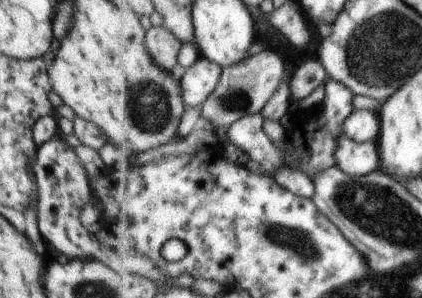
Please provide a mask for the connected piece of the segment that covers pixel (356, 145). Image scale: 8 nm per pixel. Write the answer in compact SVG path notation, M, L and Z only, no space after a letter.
M346 125L344 126L344 131L340 140L338 141L338 166L352 176L367 175L368 173L379 170L381 165L379 139L359 143L358 141L355 141L355 139L351 139L351 137L345 133L345 129Z

